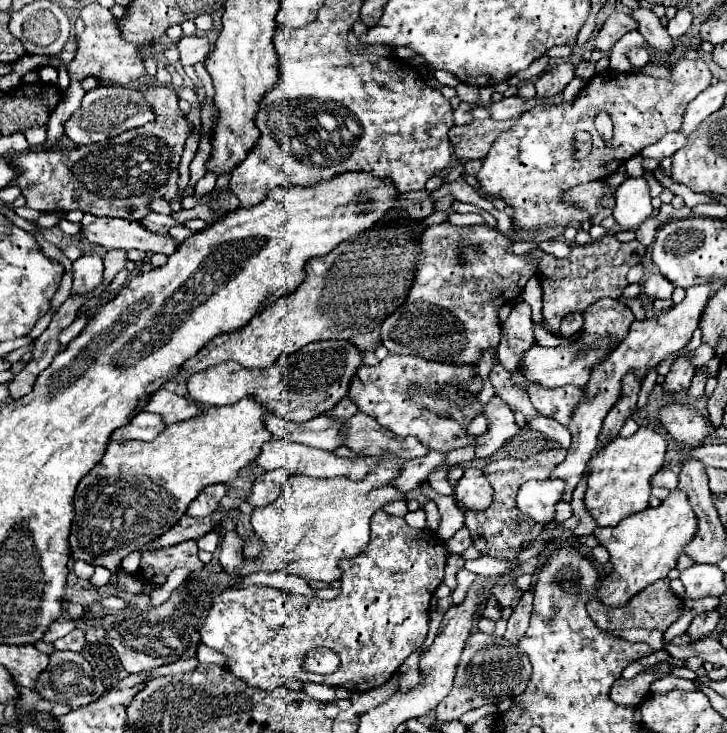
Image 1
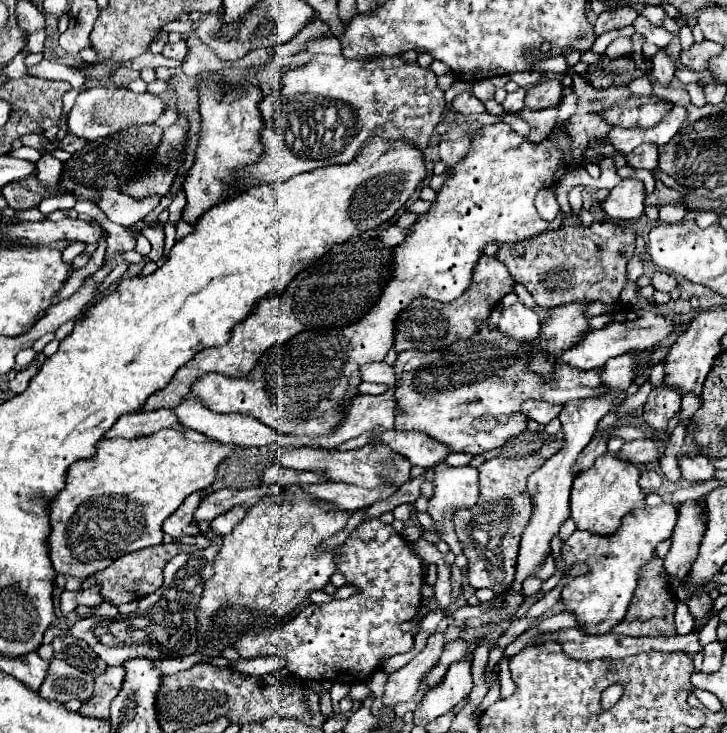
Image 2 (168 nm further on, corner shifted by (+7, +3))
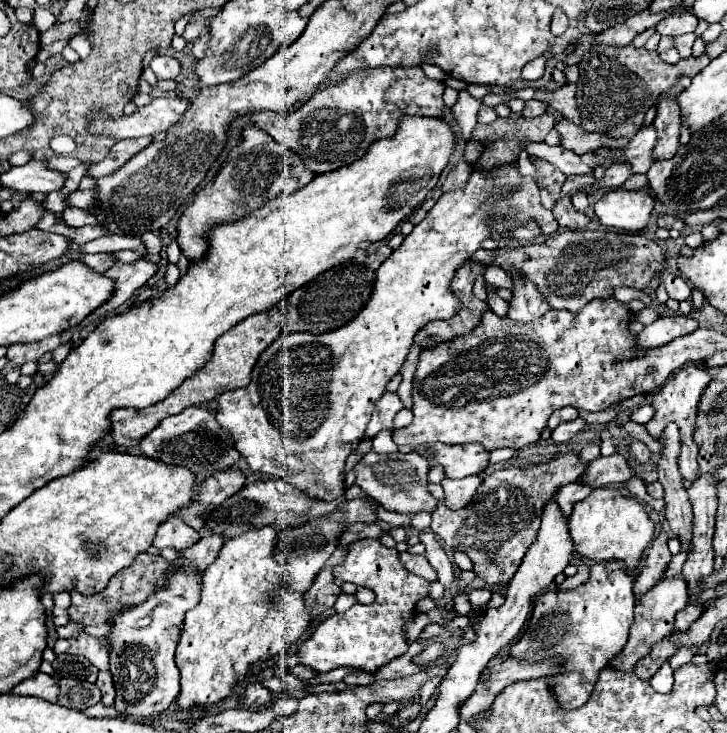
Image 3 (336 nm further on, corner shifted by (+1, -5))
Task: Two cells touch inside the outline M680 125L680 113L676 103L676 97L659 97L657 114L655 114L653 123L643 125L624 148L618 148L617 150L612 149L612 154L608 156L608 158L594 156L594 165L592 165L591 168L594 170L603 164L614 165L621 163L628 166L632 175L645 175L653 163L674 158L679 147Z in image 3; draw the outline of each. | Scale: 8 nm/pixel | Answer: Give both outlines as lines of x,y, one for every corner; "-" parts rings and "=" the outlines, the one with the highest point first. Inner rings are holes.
659,97
653,125
657,131
657,141
651,154
654,161
660,162
661,160
674,158
679,147
681,127
676,97
=
653,123
643,125
624,148
612,149
612,154
608,158
594,156
594,165
591,168
594,170
603,164
614,165
621,163
628,166
632,175
645,175
652,167
652,164
655,163
651,154
656,141
657,131

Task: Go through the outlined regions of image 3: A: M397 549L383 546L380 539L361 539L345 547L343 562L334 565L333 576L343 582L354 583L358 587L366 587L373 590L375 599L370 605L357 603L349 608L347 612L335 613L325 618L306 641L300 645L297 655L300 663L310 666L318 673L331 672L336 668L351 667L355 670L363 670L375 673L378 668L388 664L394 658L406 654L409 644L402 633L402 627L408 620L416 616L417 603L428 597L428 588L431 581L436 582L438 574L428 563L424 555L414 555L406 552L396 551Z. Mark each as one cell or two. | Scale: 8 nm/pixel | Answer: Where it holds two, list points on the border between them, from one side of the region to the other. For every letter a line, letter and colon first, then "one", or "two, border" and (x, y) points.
A: two, border (399, 554), (399, 560), (410, 572), (430, 581)

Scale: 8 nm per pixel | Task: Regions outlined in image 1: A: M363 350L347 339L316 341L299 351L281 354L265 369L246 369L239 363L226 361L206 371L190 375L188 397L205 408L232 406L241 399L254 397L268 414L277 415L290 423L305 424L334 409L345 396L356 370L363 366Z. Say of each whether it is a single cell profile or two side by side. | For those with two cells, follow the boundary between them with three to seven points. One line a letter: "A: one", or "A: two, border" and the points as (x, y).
A: one

